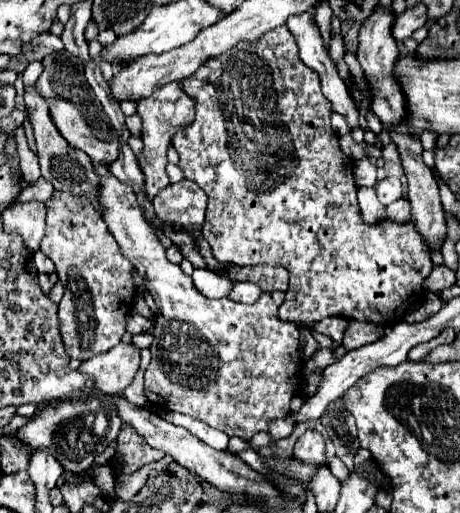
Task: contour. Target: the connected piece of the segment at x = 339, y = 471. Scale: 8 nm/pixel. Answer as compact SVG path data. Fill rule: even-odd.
M334 456L334 458L332 458L332 462L330 462L330 466L328 466L328 468L330 468L330 472L332 472L340 482L348 480L348 474L350 474L350 472L348 472L348 470L346 470L346 466L342 464L342 460L338 460L338 456Z

